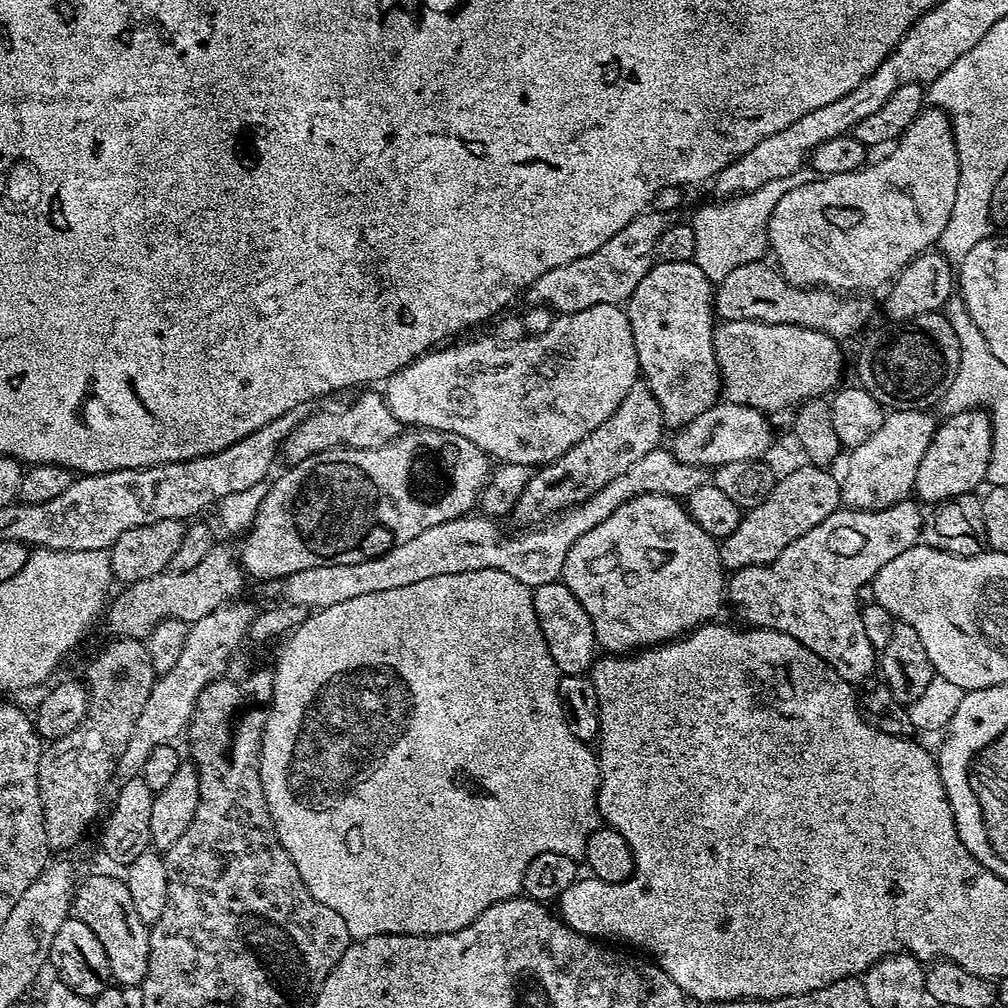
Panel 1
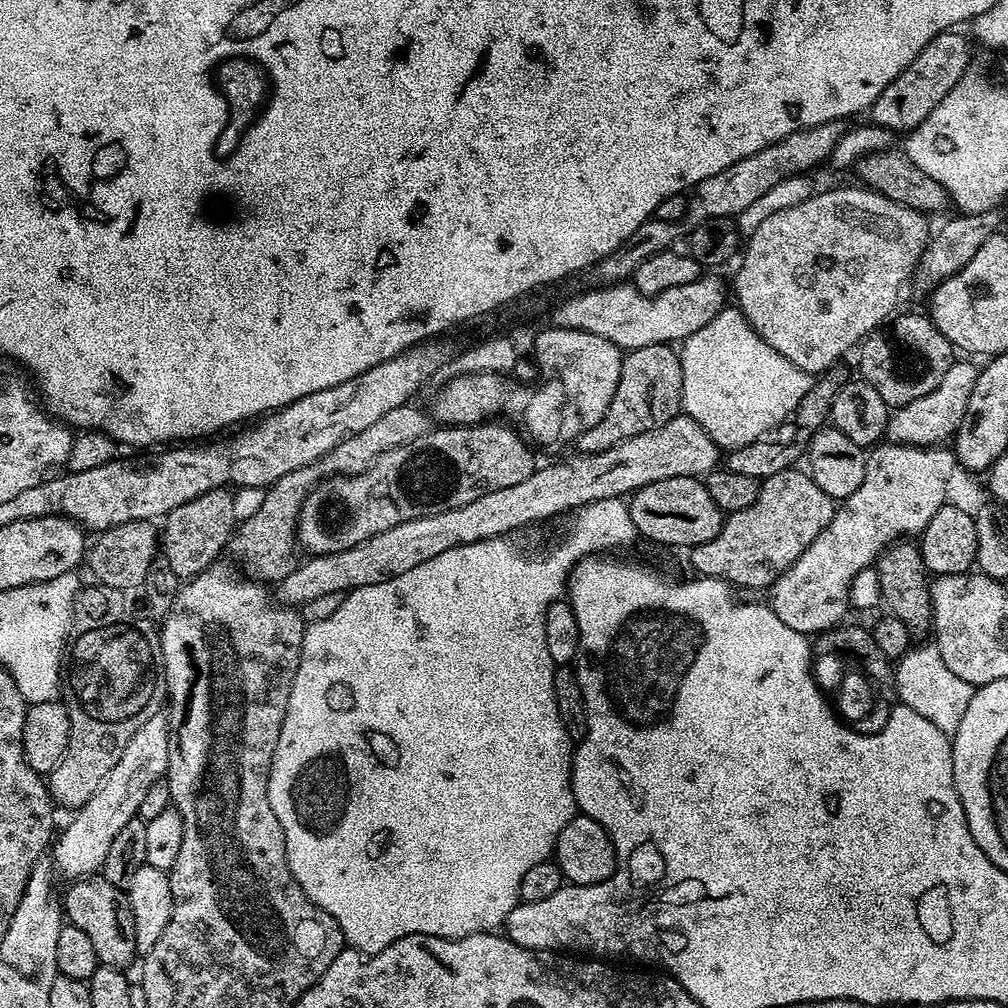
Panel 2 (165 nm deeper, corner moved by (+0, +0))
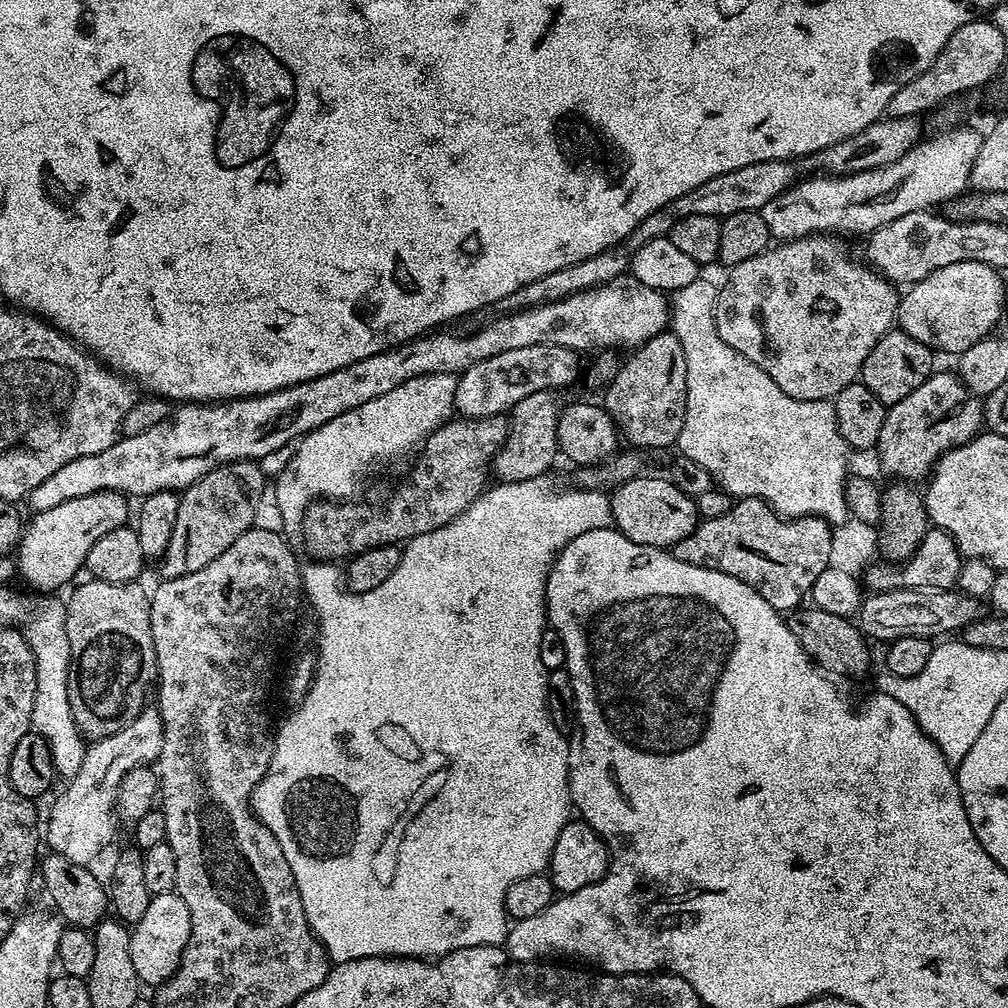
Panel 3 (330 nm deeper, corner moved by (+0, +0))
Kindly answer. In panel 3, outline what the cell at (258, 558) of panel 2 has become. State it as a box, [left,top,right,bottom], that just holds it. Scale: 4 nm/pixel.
[302,415,508,562]

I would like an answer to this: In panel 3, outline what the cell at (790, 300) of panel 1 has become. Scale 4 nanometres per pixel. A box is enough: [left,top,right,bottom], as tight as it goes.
[26,274,670,513]

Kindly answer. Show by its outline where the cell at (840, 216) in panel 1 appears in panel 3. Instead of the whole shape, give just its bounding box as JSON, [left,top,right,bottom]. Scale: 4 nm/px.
[714,234,900,400]

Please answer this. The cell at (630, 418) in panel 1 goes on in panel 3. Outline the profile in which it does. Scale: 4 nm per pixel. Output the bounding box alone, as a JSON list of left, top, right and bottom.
[602,330,686,449]

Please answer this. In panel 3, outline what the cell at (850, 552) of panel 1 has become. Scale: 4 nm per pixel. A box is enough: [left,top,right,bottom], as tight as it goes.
[878,371,984,481]

